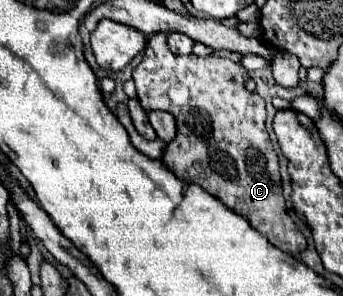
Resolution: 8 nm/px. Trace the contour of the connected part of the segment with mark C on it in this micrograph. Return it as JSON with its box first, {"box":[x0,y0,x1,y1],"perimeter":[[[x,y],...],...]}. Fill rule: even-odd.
{"box":[134,32,306,254],"perimeter":[[[164,32],[150,34],[146,50],[142,54],[142,62],[134,68],[134,84],[142,108],[146,112],[150,110],[170,112],[174,114],[176,120],[176,128],[178,128],[176,138],[166,146],[162,162],[176,174],[176,178],[202,186],[220,202],[224,202],[228,208],[248,218],[252,228],[264,234],[276,248],[280,248],[286,254],[296,254],[306,248],[306,238],[302,236],[302,232],[286,212],[282,186],[280,186],[278,156],[274,156],[274,148],[264,126],[266,122],[264,100],[256,92],[246,90],[246,80],[248,80],[248,72],[240,64],[232,62],[230,58],[220,58],[214,54],[206,58],[200,58],[196,54],[174,56],[168,50],[168,34]],[[174,84],[186,84],[190,92],[190,100],[186,102],[186,106],[174,106],[170,102],[168,88],[172,88]]]}

